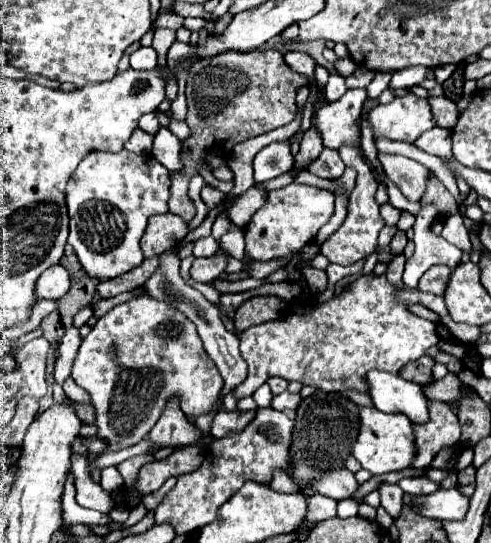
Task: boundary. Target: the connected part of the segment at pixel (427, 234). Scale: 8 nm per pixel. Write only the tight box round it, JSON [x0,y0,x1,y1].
[404,204,462,290]

